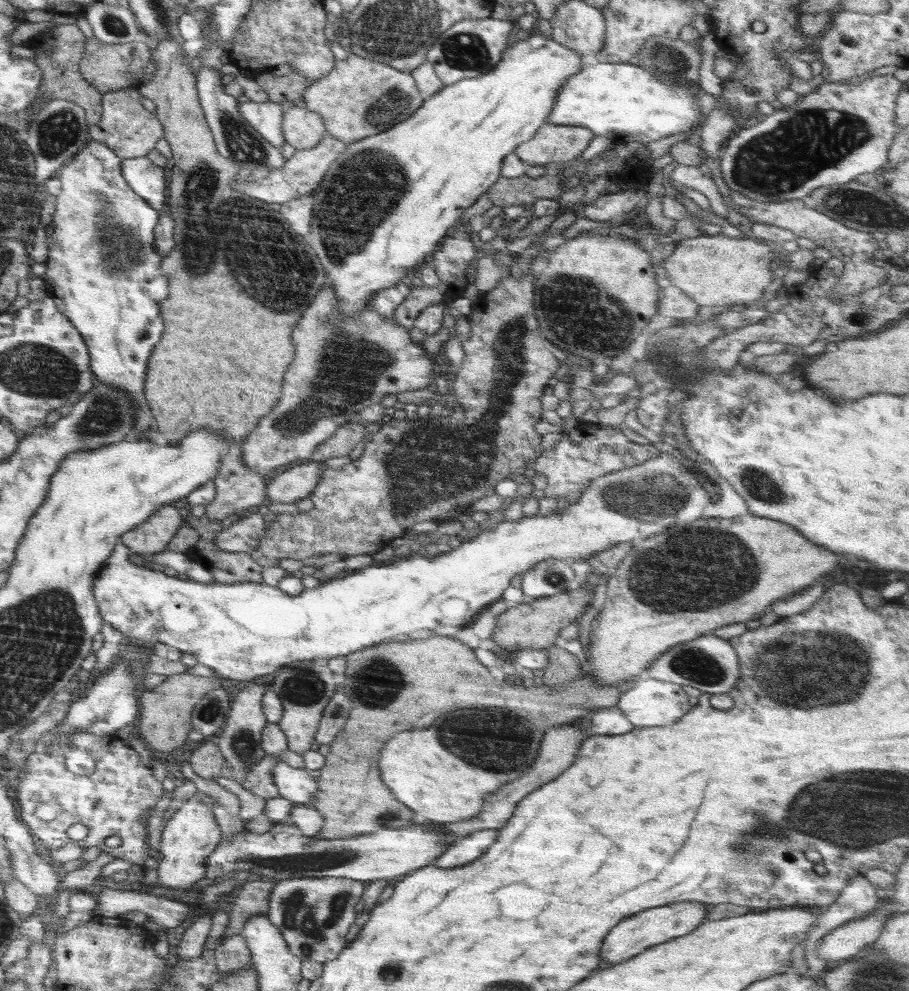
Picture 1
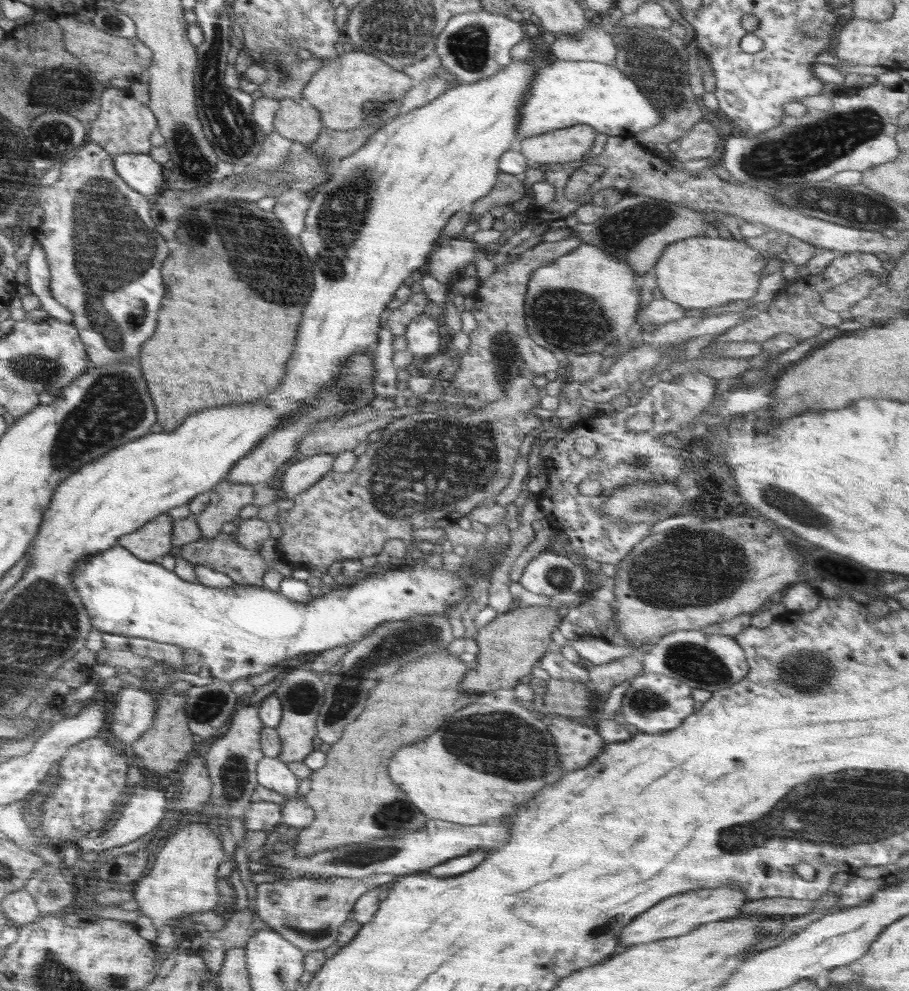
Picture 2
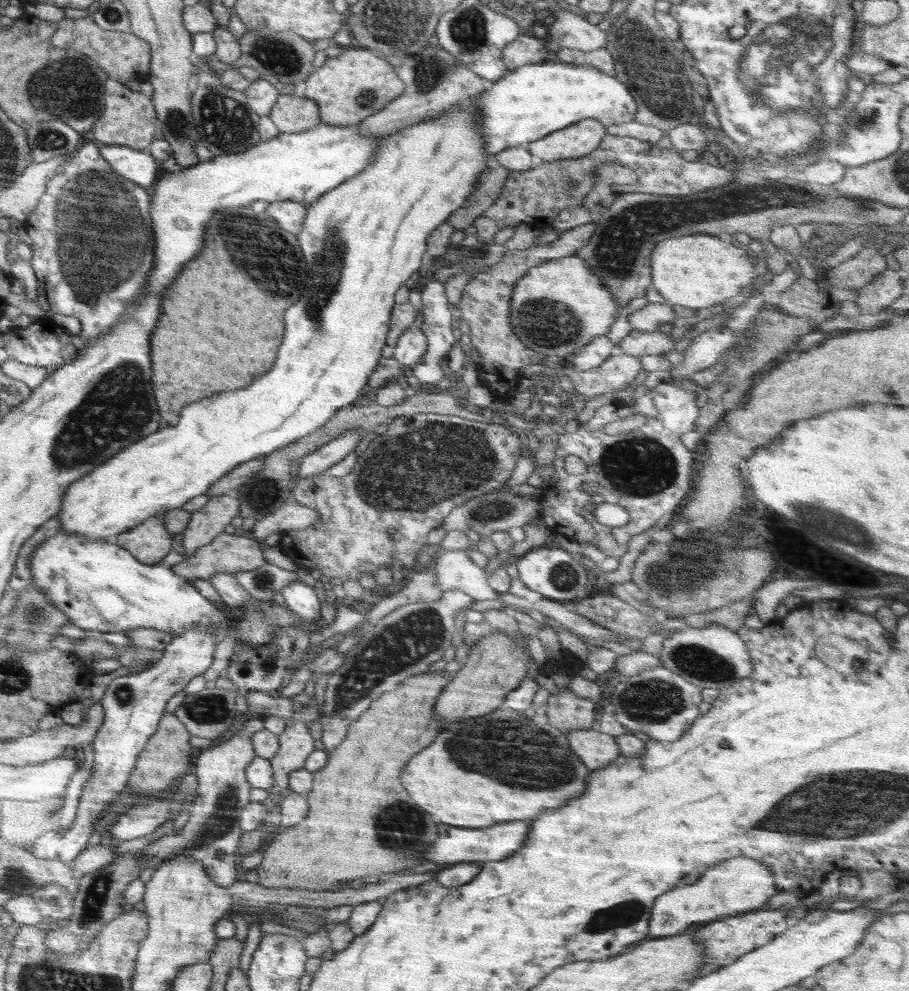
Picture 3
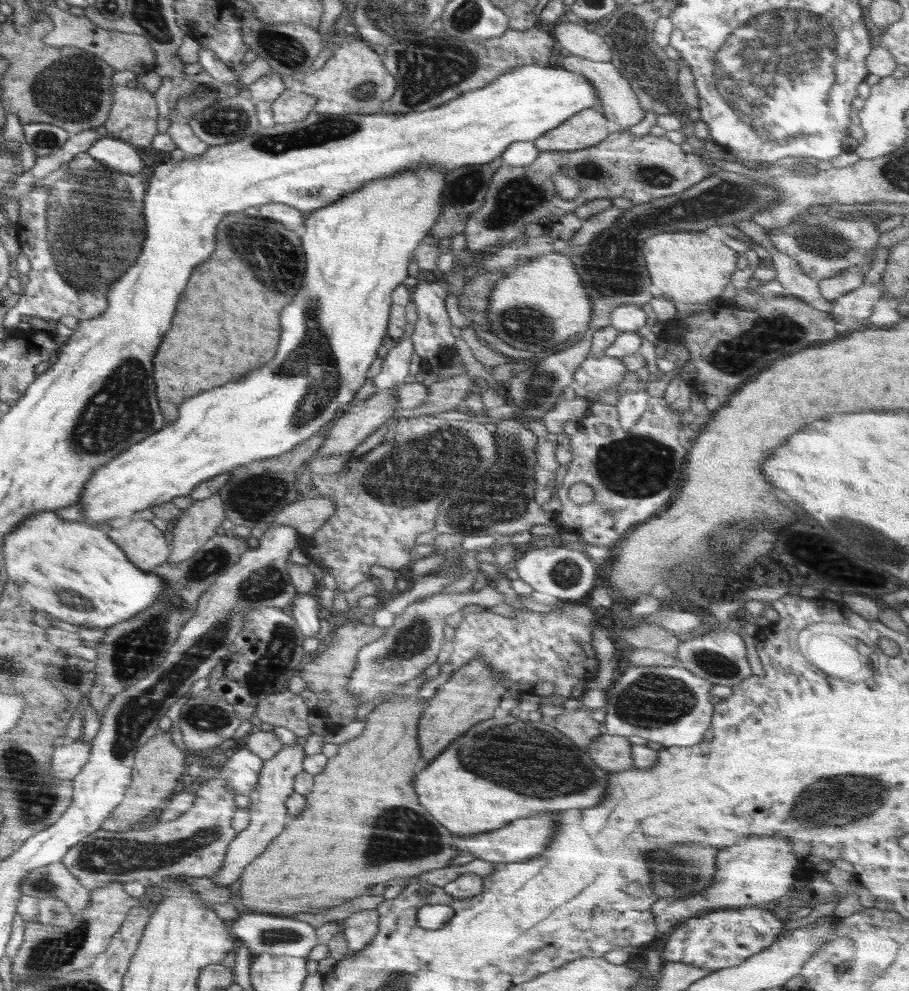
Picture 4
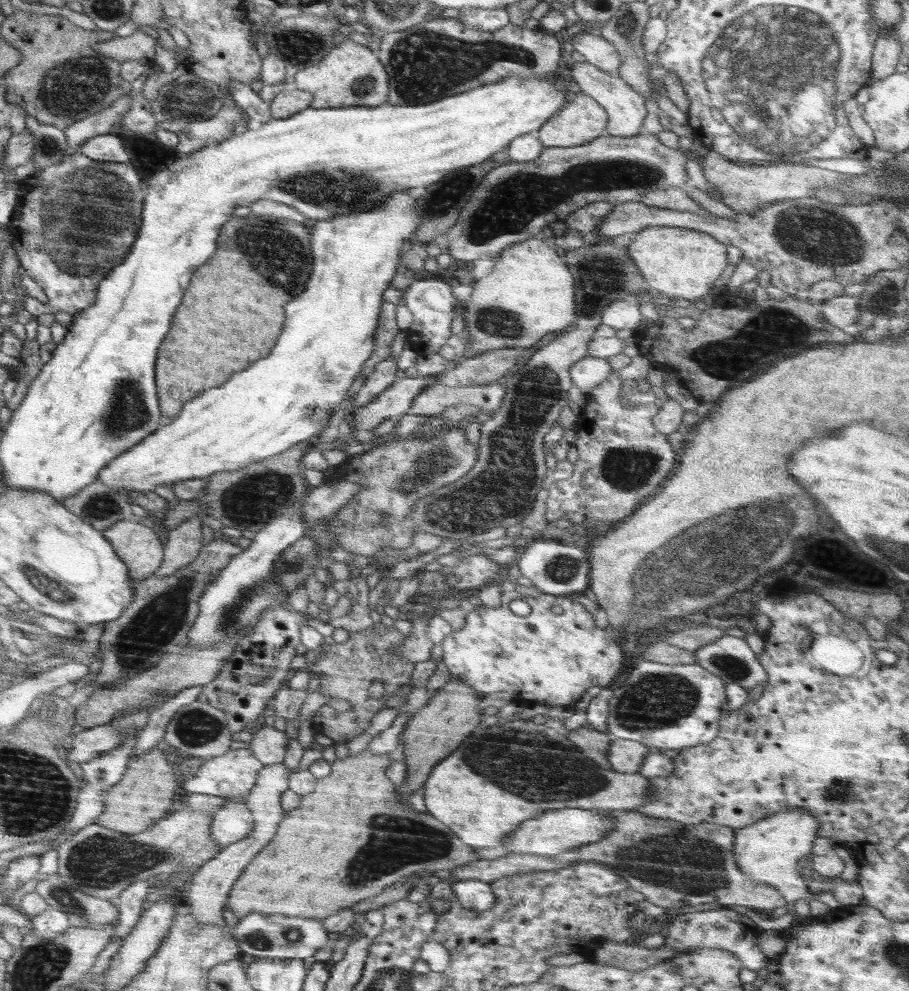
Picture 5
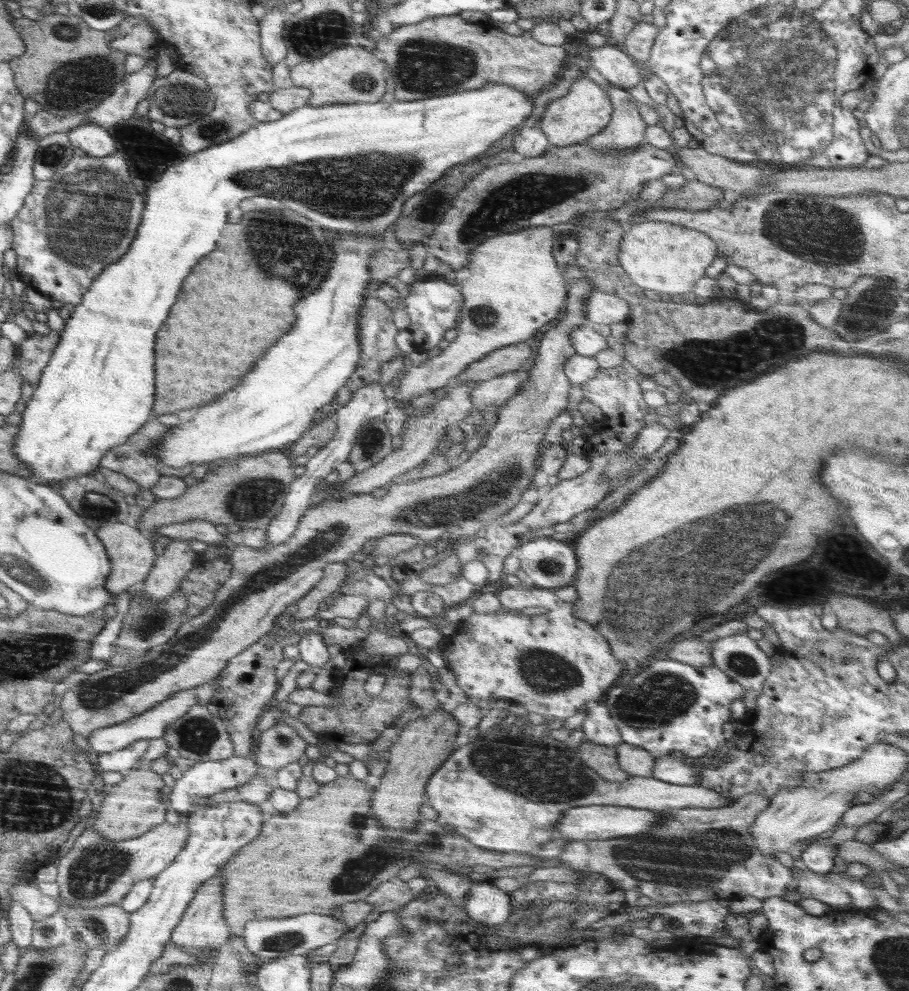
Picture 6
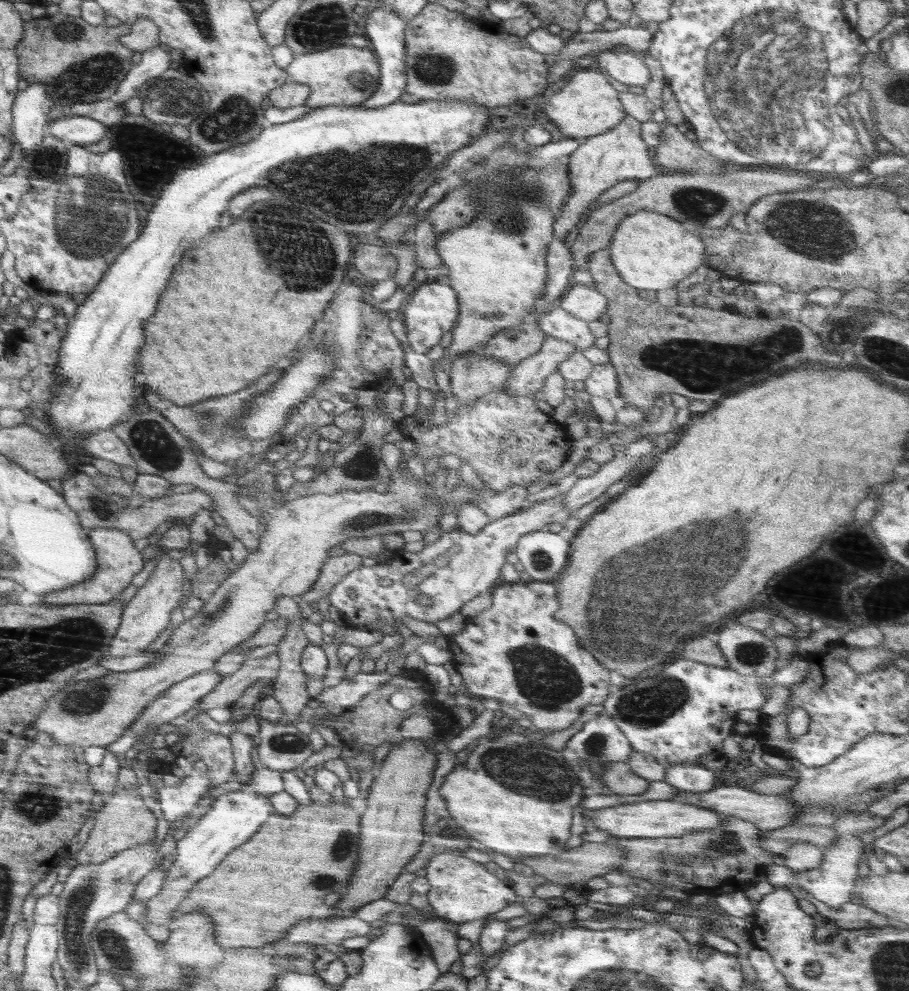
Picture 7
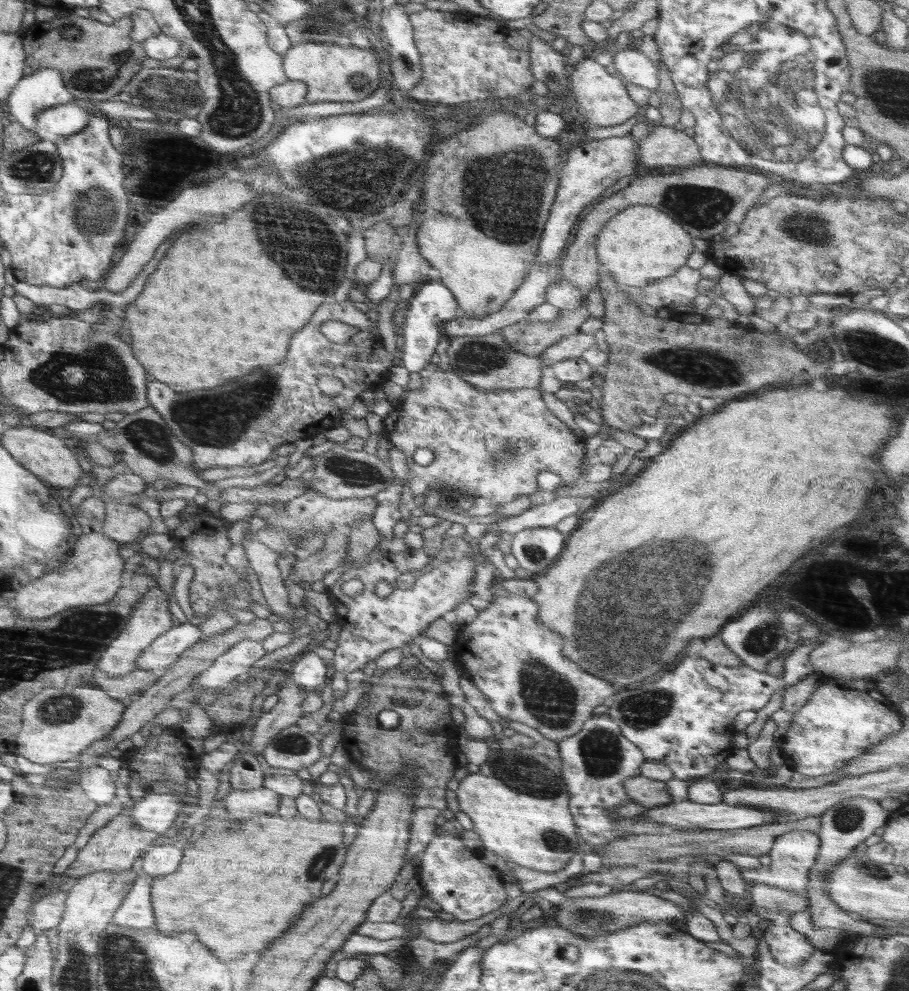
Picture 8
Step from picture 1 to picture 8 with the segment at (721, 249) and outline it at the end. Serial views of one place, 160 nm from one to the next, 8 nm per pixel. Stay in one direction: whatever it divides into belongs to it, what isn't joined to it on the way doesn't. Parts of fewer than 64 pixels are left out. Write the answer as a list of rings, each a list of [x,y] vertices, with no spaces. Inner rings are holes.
[[[634,205],[621,210],[613,216],[603,227],[596,239],[598,262],[606,266],[610,276],[628,288],[646,286],[654,280],[672,276],[679,268],[687,264],[689,254],[693,251],[693,238],[674,222],[669,215],[650,205]]]

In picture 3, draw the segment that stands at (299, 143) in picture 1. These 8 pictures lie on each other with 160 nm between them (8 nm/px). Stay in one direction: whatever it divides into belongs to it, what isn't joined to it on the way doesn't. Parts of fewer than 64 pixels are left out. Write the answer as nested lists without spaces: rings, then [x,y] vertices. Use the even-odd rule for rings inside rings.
[[[279,95],[269,117],[279,132],[300,134],[318,125],[322,120],[320,107],[311,98],[296,95]]]

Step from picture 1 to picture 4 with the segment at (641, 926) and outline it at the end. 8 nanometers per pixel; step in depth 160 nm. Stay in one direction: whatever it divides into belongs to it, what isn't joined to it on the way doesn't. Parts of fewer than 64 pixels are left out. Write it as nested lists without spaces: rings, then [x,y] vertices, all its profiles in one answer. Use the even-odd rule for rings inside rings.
[[[779,834],[741,837],[736,844],[720,849],[716,855],[716,878],[704,894],[692,898],[659,898],[651,907],[657,931],[670,934],[689,918],[716,909],[757,907],[777,903],[777,900],[794,892],[796,857],[791,842]]]

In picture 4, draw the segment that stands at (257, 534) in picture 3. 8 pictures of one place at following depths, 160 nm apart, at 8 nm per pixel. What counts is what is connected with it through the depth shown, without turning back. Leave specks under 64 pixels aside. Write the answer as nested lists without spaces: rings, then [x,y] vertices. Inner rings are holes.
[[[301,498],[277,512],[269,528],[290,526],[300,536],[309,538],[324,526],[334,511],[335,502],[331,498]]]

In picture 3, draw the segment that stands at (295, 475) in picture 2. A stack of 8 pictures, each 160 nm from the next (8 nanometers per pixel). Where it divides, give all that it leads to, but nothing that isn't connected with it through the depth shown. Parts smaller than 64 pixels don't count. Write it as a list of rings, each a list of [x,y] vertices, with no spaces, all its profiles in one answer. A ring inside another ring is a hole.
[[[348,431],[338,439],[326,442],[320,449],[302,459],[299,478],[325,473],[330,467],[354,453],[360,439],[362,439],[360,431]]]

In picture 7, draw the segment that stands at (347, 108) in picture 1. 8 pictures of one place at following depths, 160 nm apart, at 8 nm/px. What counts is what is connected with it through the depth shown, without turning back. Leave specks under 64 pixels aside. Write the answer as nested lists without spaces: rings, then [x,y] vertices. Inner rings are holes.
[[[341,45],[320,52],[294,56],[285,68],[289,81],[305,84],[310,88],[306,104],[312,108],[318,106],[352,106],[368,100],[378,88],[381,72],[379,61],[370,47],[356,48],[353,45]]]

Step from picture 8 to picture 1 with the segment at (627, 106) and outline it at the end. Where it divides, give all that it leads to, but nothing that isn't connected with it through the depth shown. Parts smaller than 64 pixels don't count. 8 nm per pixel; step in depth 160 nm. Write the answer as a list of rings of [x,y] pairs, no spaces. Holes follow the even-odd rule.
[[[546,123],[528,142],[519,144],[513,153],[530,166],[552,168],[580,156],[593,137],[593,132],[584,126]]]

